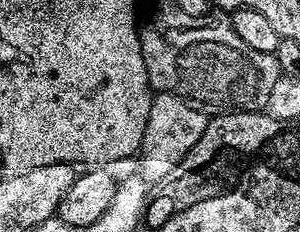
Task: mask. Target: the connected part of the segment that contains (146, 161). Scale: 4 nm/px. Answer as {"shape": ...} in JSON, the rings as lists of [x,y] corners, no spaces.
{"shape":[[[154,94],[151,113],[145,126],[139,152],[142,175],[140,178],[149,185],[157,182],[160,184],[162,181],[168,180],[181,166],[187,153],[191,153],[191,149],[199,141],[199,137],[203,137],[206,122],[206,112],[188,100],[181,99],[178,95]]]}

